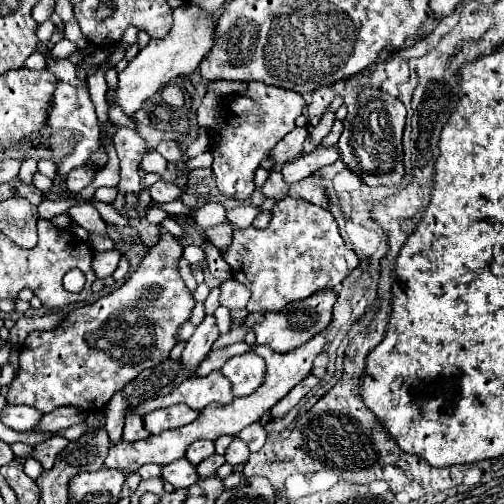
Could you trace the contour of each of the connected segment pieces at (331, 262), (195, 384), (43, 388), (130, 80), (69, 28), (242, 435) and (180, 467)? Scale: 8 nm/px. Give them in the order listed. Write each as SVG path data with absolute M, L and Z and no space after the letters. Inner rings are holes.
M280 199L272 209L272 221L266 229L230 227L232 243L222 257L230 265L232 277L252 293L248 311L280 311L290 301L332 289L360 263L358 255L340 237L332 213L304 199Z
M212 371L206 377L186 379L170 395L156 397L156 399L142 403L140 407L136 407L136 413L144 415L152 409L170 407L170 405L176 405L176 403L186 403L190 409L202 411L210 403L230 403L232 399L234 397L232 397L232 391L230 391L230 381L220 371Z
M166 229L160 231L160 241L150 249L140 267L122 287L90 305L68 311L56 329L32 331L26 337L20 351L20 375L6 393L8 403L30 405L42 413L50 413L56 407L78 407L84 413L102 411L112 395L130 383L140 371L156 367L168 359L170 349L176 345L176 331L188 321L196 301L192 299L192 293L186 289L176 269L176 263L182 257L182 245Z
M182 5L174 9L174 25L170 33L164 39L150 39L150 43L138 51L128 67L118 73L118 85L106 93L108 107L118 105L132 119L142 103L160 91L166 83L178 75L192 75L214 45L214 27L214 19L200 7Z
M73 20L65 25L65 37L76 44L78 49L84 49L84 47L88 45L88 41L83 36L76 20Z
M252 423L250 427L246 427L246 429L242 429L238 435L236 435L238 439L242 439L248 447L250 447L250 451L260 451L262 449L262 445L264 445L264 441L266 441L266 431L264 431L264 423Z
M178 459L170 465L164 465L160 477L164 481L168 481L170 485L174 485L176 489L188 489L190 485L194 485L198 481L196 469L192 463L188 463L188 459Z

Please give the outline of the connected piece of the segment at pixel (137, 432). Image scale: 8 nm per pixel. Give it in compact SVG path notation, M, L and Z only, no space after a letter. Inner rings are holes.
M126 415L126 425L124 425L122 439L128 441L128 443L132 443L132 441L146 439L146 437L150 437L150 433L144 429L142 417L138 417L138 415Z

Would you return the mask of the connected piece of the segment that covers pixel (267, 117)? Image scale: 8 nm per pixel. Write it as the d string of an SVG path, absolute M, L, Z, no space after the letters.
M244 81L246 91L226 95L220 103L220 117L218 117L218 131L212 133L212 145L210 153L214 157L212 171L216 177L216 185L220 193L226 197L234 197L238 201L244 201L254 191L254 171L260 167L260 163L266 159L268 151L274 149L274 145L292 131L294 119L302 113L306 101L300 93L282 89L282 87L270 87L266 83L254 83Z

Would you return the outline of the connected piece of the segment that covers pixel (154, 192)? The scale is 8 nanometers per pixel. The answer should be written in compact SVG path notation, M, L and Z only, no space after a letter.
M158 181L150 187L150 197L158 203L168 203L168 201L174 201L174 199L180 199L182 197L182 189L176 187L174 183L168 183L168 181Z

